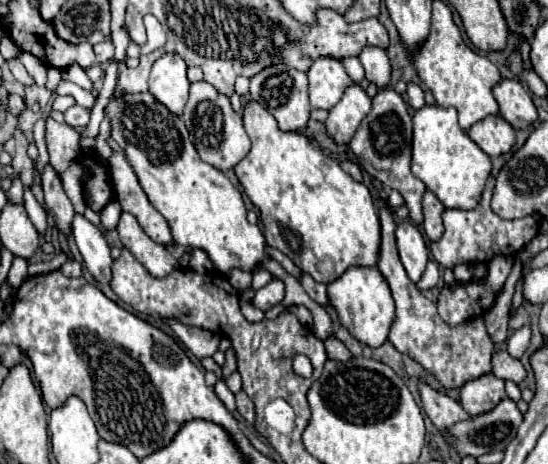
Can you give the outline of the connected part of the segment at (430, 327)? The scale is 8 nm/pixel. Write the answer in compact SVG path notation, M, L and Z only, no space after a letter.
M378 200L378 212L380 212L380 224L382 224L382 244L380 244L380 262L378 270L384 276L386 284L392 290L392 298L396 302L396 320L390 330L390 342L392 346L410 358L414 358L422 368L426 368L446 390L462 388L462 384L476 380L484 374L492 372L490 356L494 352L494 342L490 334L484 328L482 318L472 318L468 322L462 322L458 326L448 326L432 300L428 300L416 284L406 276L406 270L398 258L396 238L394 230L396 224L392 220L392 212L386 208L382 200Z

